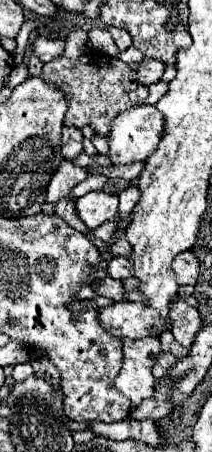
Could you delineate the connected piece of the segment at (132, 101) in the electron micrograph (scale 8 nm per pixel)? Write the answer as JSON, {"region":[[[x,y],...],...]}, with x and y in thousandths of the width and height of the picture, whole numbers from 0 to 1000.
{"region":[[[415,115],[377,128],[264,128],[198,150],[198,168],[217,181],[245,181],[274,199],[292,199],[302,217],[321,221],[321,248],[302,261],[311,279],[434,279],[462,296],[500,301],[519,292],[519,265],[547,261],[566,248],[679,230],[698,212],[698,195],[642,181],[642,155],[623,155],[575,133],[519,128],[481,115]]]}

